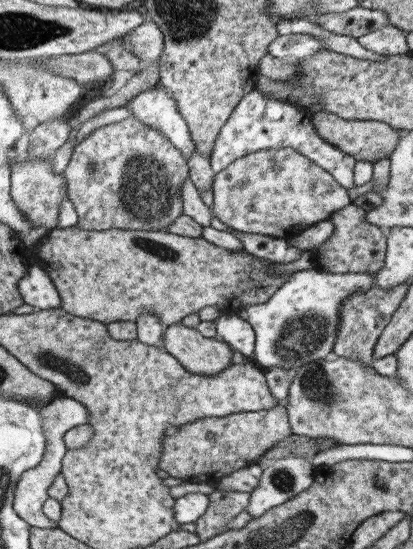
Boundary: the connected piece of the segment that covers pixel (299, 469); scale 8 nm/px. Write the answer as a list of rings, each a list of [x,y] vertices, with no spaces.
[[[301,457],[275,460],[262,469],[257,486],[249,493],[246,511],[251,518],[293,498],[314,479],[315,466]]]

